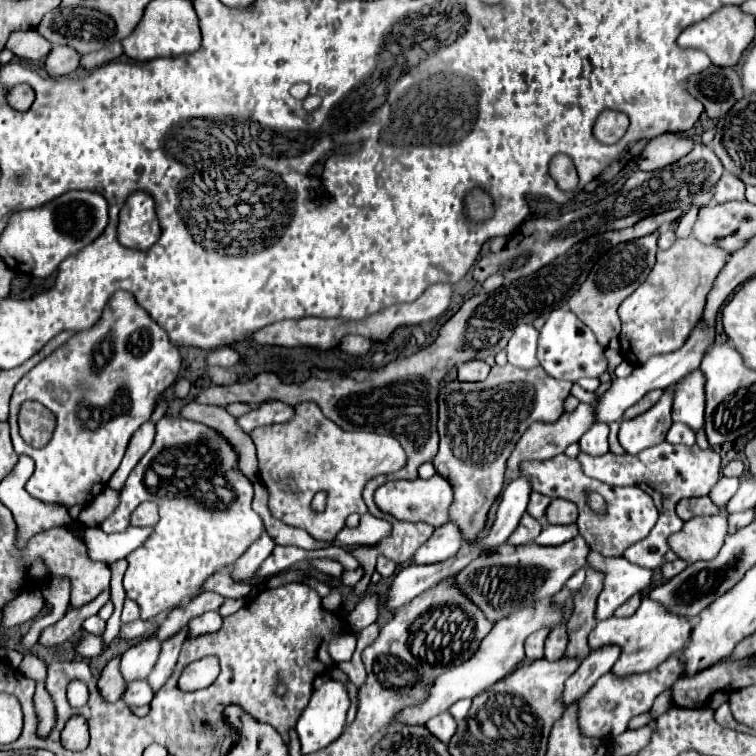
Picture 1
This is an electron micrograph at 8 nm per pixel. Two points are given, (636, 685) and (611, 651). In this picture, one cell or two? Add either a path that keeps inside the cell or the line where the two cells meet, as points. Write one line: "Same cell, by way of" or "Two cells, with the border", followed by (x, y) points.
Two cells, with the border (578, 703), (601, 679), (601, 676), (611, 671)

